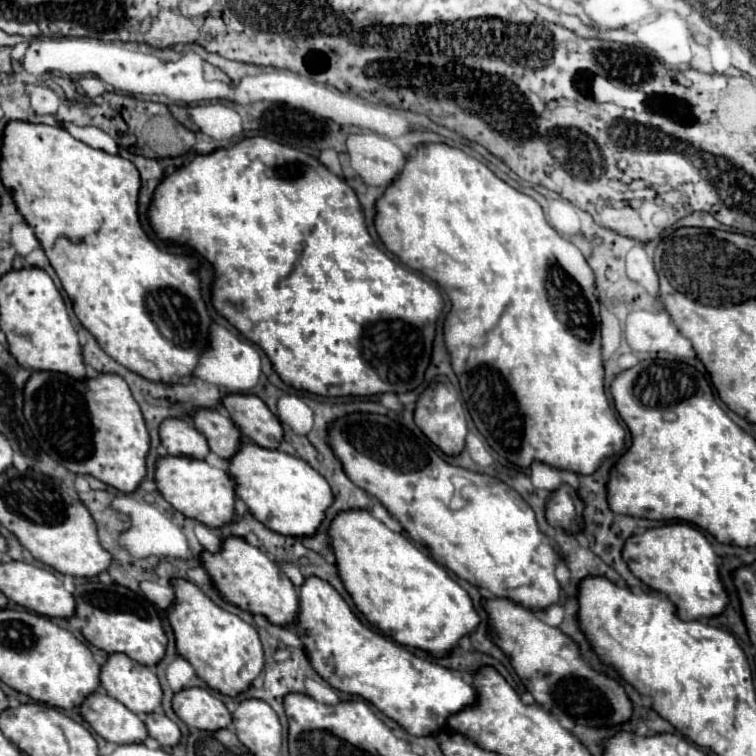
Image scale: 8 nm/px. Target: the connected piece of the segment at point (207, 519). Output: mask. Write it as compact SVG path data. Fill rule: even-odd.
M163 457L157 461L155 481L161 495L185 517L197 519L213 529L235 521L237 483L225 469L211 467L207 461L195 461L193 457Z

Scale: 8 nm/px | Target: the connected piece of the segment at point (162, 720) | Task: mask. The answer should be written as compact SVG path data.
M161 713L145 715L145 725L147 725L149 735L155 737L161 743L161 747L175 747L175 745L179 745L181 729L167 715L161 715Z

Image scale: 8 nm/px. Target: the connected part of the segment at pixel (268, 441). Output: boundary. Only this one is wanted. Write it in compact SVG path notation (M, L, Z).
M233 393L223 399L229 417L243 429L245 437L265 449L279 449L283 443L283 425L269 407L255 395Z

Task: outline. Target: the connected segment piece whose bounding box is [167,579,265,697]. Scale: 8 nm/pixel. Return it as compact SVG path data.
M175 579L173 587L177 593L177 601L173 609L167 611L167 615L175 633L179 655L195 667L197 675L211 689L229 697L237 697L247 691L265 667L263 647L257 629L245 623L241 617L221 609L197 585L185 579Z

